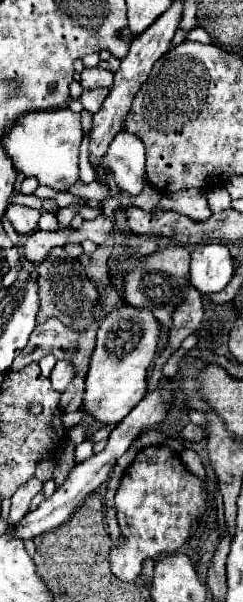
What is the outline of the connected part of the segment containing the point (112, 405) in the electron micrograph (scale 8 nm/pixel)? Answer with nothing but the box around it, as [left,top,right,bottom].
[83,304,159,426]

